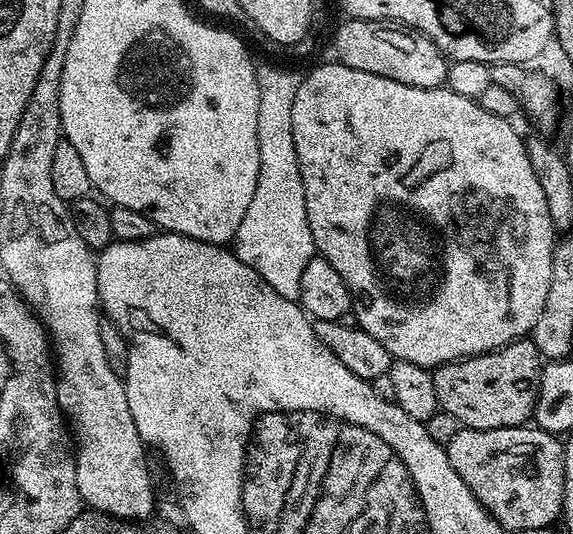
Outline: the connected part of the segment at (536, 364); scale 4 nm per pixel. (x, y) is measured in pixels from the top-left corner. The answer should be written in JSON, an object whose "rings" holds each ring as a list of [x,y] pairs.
{"rings":[[[530,338],[510,342],[493,352],[483,352],[480,356],[467,356],[465,360],[453,360],[451,364],[439,364],[431,369],[434,378],[434,394],[438,394],[439,411],[454,414],[461,426],[474,430],[498,430],[499,428],[519,428],[533,419],[536,399],[540,393],[540,369],[542,357],[538,346]]]}

